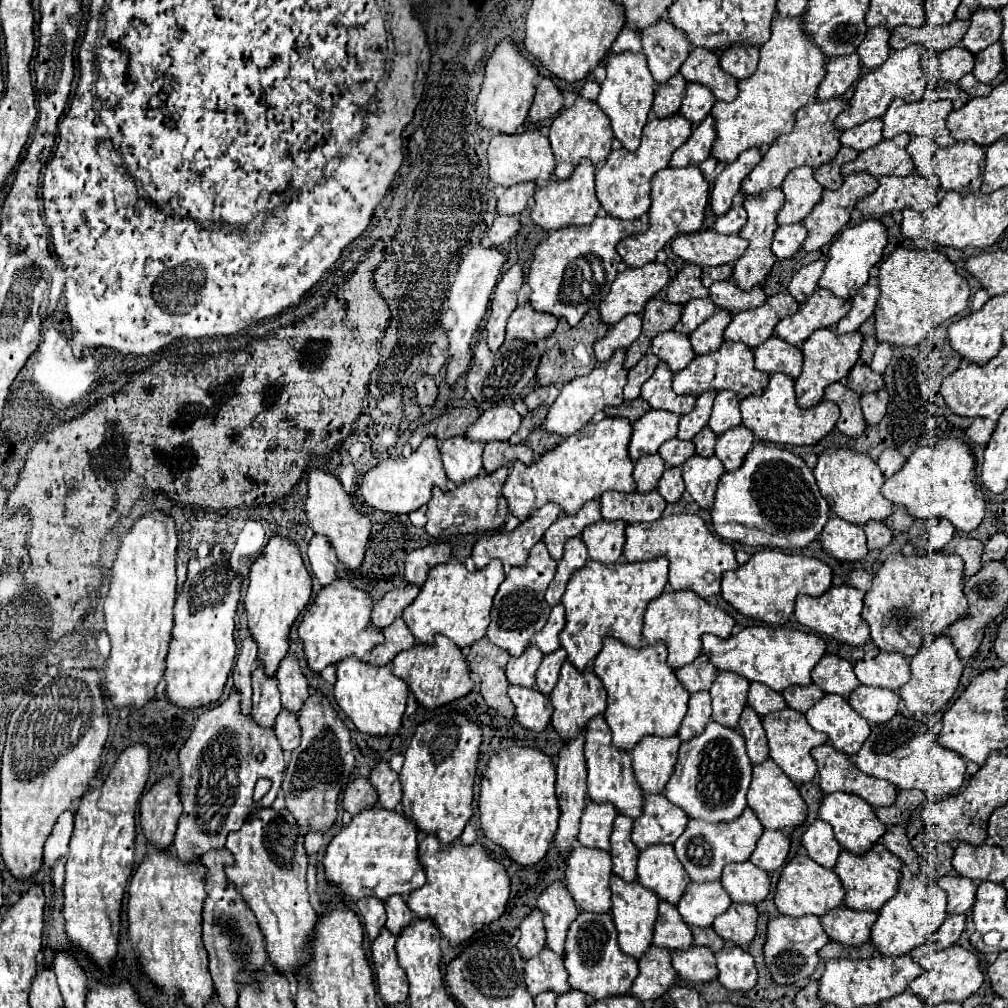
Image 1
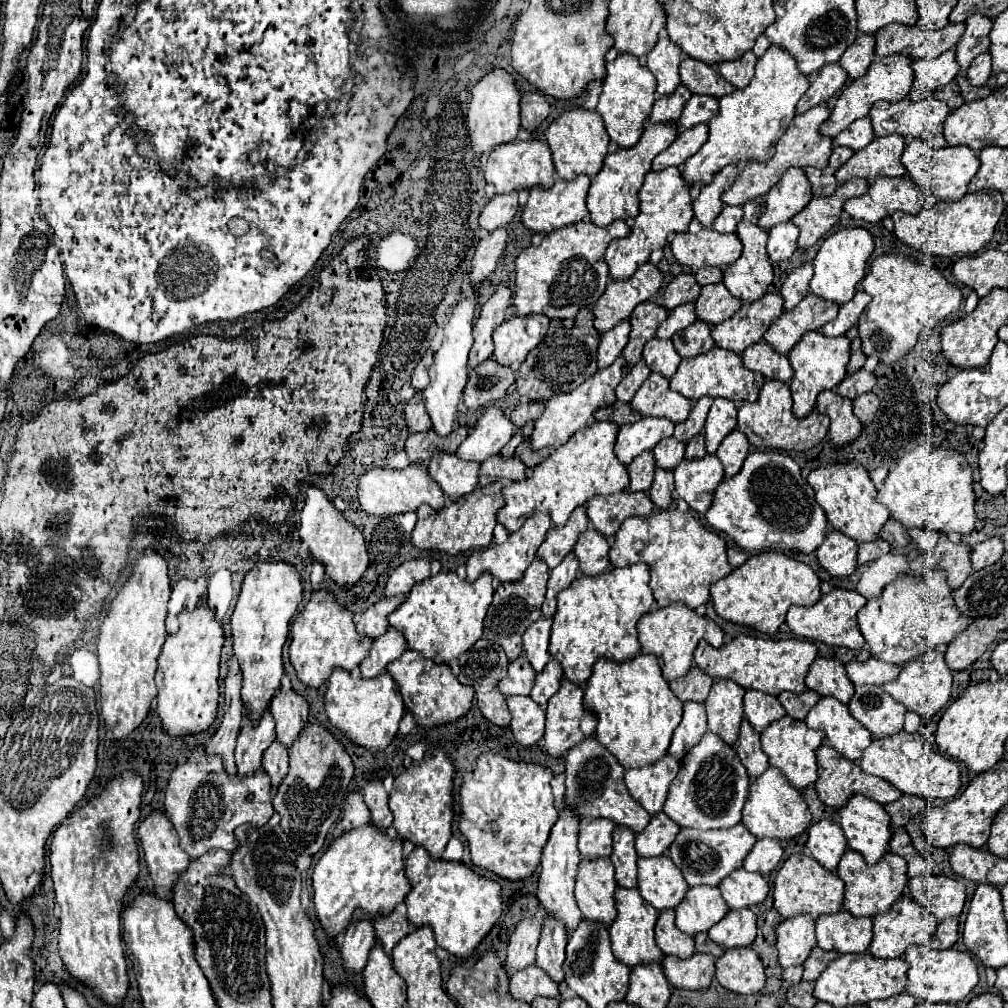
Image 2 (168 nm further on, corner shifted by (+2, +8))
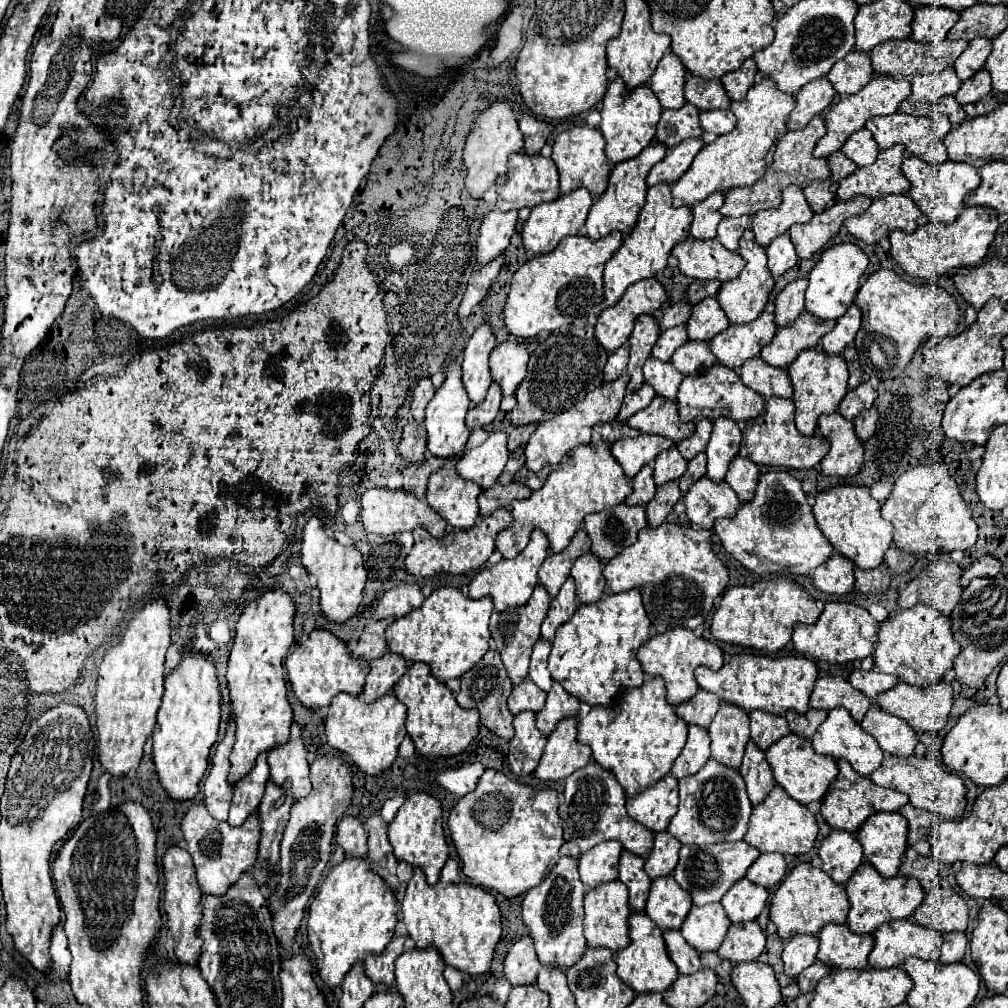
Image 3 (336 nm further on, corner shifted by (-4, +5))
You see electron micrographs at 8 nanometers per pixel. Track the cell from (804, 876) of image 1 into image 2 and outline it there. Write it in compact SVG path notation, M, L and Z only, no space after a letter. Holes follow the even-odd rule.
M798 853L790 855L776 873L774 879L774 909L782 919L794 917L798 913L810 913L814 917L822 913L836 913L844 901L844 881L834 873L822 867L814 857Z

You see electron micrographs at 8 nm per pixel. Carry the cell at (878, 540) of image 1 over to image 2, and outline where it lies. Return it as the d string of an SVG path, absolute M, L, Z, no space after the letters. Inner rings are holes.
M876 537L874 541L870 543L860 543L860 551L858 551L858 563L864 565L868 561L874 561L882 555L886 555L890 551L890 545L882 539L882 537Z

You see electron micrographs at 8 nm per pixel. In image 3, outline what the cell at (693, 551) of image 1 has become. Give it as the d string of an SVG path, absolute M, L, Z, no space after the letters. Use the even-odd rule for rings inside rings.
M664 522L658 528L646 526L636 544L604 566L608 592L618 594L640 588L646 616L650 618L656 634L666 632L668 626L684 626L690 630L698 628L714 608L714 600L728 586L728 570L712 552L710 536L712 532L672 522Z

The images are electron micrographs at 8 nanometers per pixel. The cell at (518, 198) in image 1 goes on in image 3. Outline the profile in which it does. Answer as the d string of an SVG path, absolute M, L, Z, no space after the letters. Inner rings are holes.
M492 210L490 214L484 216L482 226L480 226L480 246L476 240L476 262L480 266L492 262L498 258L506 246L510 244L510 238L514 234L518 222L518 212L496 212Z

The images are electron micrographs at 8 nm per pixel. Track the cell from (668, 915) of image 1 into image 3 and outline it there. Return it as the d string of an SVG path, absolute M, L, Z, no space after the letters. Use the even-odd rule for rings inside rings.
M664 932L666 950L670 960L678 966L680 974L694 974L700 970L698 952L680 936L680 932Z

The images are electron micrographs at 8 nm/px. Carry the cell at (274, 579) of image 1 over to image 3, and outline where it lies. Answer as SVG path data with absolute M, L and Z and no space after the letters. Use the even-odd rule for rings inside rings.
M266 592L260 600L250 602L238 624L232 652L228 658L228 690L230 690L230 714L236 722L236 742L230 752L230 786L236 786L254 766L260 752L268 752L274 746L286 744L292 726L292 708L286 700L284 684L284 656L294 642L294 602L284 592Z

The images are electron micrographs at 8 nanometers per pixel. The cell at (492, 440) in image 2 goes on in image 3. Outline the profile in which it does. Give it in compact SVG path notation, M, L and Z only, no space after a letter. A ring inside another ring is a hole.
M492 432L484 444L464 452L464 456L456 460L456 474L462 480L476 482L482 490L486 490L502 474L506 460L508 460L506 434Z

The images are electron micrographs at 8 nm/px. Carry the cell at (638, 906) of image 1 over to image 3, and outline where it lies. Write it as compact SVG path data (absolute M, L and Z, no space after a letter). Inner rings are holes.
M634 912L630 916L630 944L620 950L616 954L616 964L618 964L618 978L630 986L636 994L650 994L650 992L666 992L678 978L678 968L670 962L668 954L666 954L666 946L664 946L664 938L662 932L656 928L656 924L652 924L652 920L648 920L648 916L644 912Z

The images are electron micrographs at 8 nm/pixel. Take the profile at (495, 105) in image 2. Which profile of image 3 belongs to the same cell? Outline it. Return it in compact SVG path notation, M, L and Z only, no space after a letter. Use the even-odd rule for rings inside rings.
M494 102L488 110L484 110L476 122L474 122L474 130L470 132L466 146L464 146L464 166L466 166L466 192L476 198L482 200L484 194L496 184L496 180L500 176L504 176L508 172L508 158L514 152L520 152L524 148L524 140L522 134L518 130L518 122L516 122L516 114L512 112L512 108L506 102Z

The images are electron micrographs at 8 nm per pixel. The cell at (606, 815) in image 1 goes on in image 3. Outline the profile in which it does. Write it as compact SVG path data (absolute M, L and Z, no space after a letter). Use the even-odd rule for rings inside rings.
M608 840L604 844L596 844L596 848L580 856L578 872L586 890L592 890L604 882L618 878L620 852L620 844L616 844L616 840Z

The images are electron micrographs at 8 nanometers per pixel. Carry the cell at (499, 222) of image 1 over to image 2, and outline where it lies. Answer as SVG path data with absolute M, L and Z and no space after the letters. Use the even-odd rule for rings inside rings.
M494 229L486 239L482 239L476 247L474 259L472 259L472 267L470 267L470 281L472 285L480 285L494 269L496 269L496 261L500 259L504 245L506 245L506 229Z

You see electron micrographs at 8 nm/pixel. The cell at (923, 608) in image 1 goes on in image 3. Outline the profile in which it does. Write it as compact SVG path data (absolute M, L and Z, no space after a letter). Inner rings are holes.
M916 606L908 612L896 612L894 618L880 624L874 652L874 668L884 674L896 674L900 682L912 686L932 686L944 678L960 654L960 644L952 638L950 618L936 614L928 606Z

